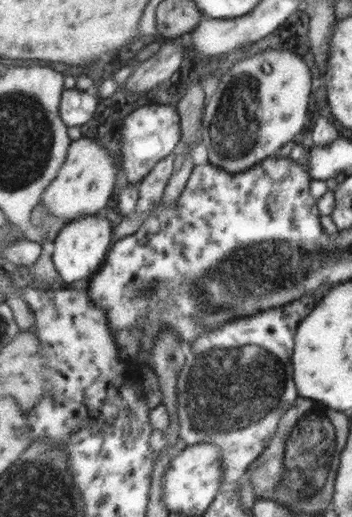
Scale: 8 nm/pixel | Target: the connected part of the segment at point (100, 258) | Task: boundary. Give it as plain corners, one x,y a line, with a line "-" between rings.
102,214
79,217
71,223
66,223
53,241
54,265
64,283
74,287
85,285
103,268
109,256
109,247
113,246
112,223

